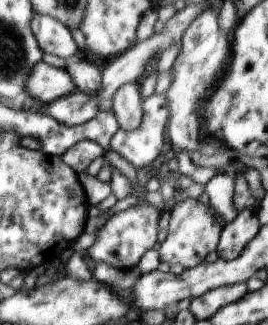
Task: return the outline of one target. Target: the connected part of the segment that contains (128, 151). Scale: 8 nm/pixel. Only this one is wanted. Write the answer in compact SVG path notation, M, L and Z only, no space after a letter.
M155 92L143 102L143 117L141 125L135 131L125 131L119 128L119 131L115 133L110 146L112 147L112 153L117 152L120 156L123 156L125 161L133 164L137 169L143 169L147 165L158 163L161 155L163 154L164 146L167 145L166 125L169 119L170 101L164 93Z

